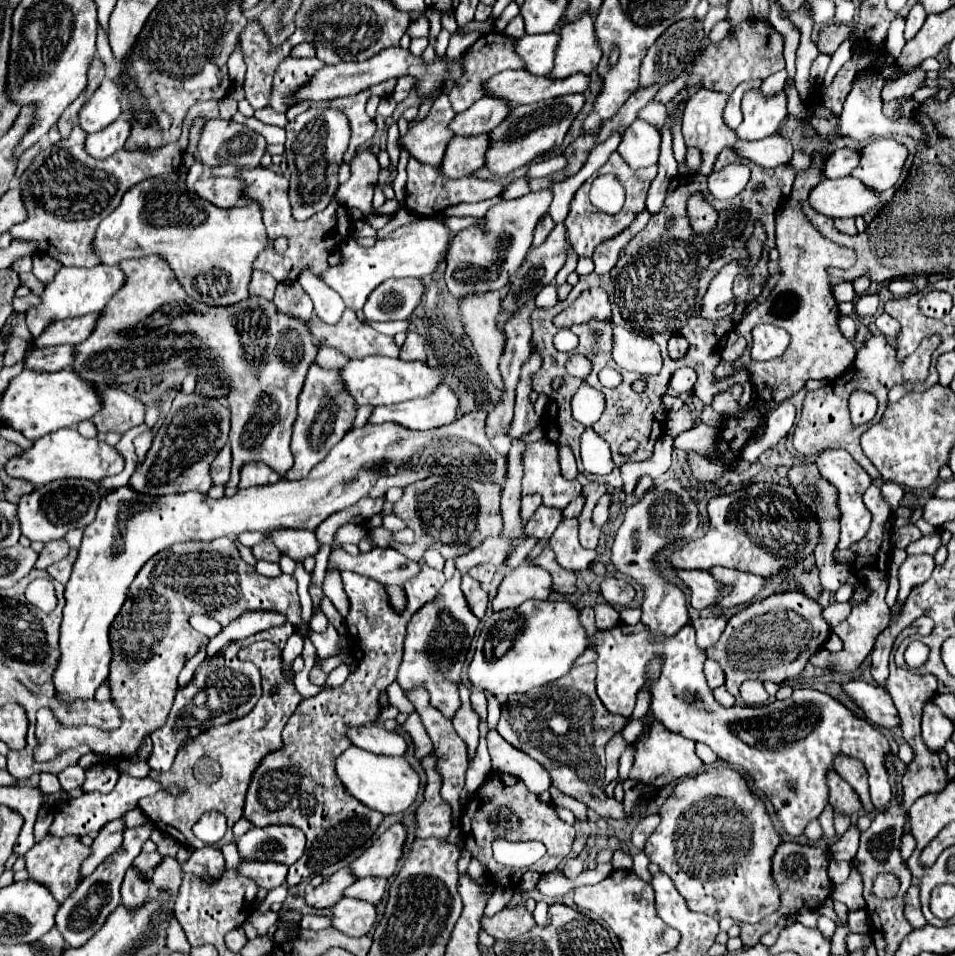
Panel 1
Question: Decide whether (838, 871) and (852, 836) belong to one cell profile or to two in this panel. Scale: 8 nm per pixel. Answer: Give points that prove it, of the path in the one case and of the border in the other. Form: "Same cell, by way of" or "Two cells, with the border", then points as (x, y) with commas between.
Two cells, with the border (830, 859), (850, 863)

